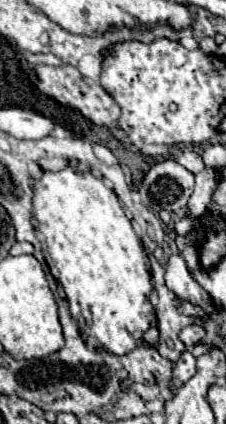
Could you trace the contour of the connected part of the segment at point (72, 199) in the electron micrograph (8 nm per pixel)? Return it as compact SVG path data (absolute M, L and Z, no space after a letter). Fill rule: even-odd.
M70 166L58 172L42 170L42 176L34 180L32 190L32 216L38 222L36 230L44 236L48 256L60 272L58 280L64 286L72 318L78 320L80 328L96 336L100 346L108 352L130 352L150 326L150 314L154 312L154 308L148 302L148 292L152 290L152 284L140 238L136 236L130 218L124 214L116 192L110 190L92 172L76 172Z

